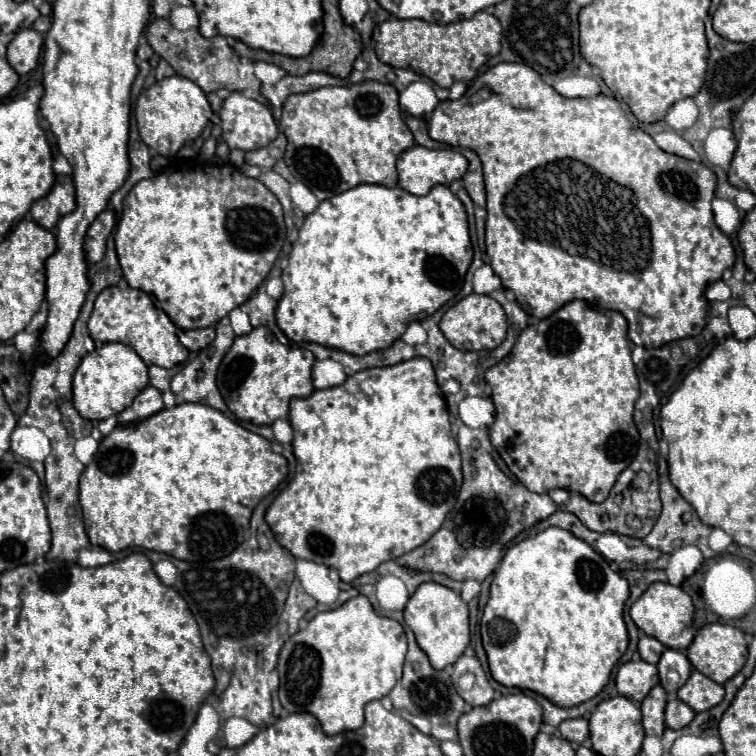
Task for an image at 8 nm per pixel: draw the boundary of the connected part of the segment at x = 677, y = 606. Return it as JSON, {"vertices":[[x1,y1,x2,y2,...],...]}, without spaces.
{"vertices":[[667,582,651,584,651,588,647,588,647,592,643,592,641,598,631,606,631,618,641,632,657,638,667,648,677,648,677,650,685,650,693,642,693,626,691,626,693,612,695,608,691,596,679,586]]}

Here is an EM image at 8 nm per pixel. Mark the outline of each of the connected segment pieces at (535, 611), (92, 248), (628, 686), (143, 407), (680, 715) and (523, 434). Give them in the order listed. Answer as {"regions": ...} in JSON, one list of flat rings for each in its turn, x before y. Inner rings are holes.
{"regions":[[[551,526,533,538,521,540,519,544,515,544,507,550,501,566,495,570,493,582,491,582,491,596,489,596,489,602,487,602,483,618,481,618,481,638,483,638,483,648,485,648,487,658,489,658,491,676,507,688,521,688,521,690,537,692,557,706,577,706,581,702,591,700,593,696,597,696,605,688,605,684,609,682,613,666,619,662,619,658,627,650,629,636,627,636,627,628,623,622,623,606,625,606,627,598,629,598,627,580,621,574,617,574,615,570,611,570,609,562,597,550,593,550,587,542,579,540,577,536,571,536,571,532]],[[111,208,103,210,95,218,95,222,89,226,87,238,85,238,85,244,83,244,85,260,89,264,95,264,95,262,99,262,103,258,103,254,105,254,105,240,111,234,113,226,115,226,115,212]],[[645,660,625,662,619,666,615,682,621,696,633,702,641,702,649,694,649,690,659,684,657,666,647,664]],[[147,386,135,400,129,408,125,408,121,414,117,414,117,422,127,426,127,424,133,424,133,422,139,422,139,420,145,420,153,414,157,414,159,410,163,410,163,398,161,398,161,392,153,386]],[[671,698,667,702,667,708,665,708,665,724,673,730,681,730,685,728,691,720,695,718,695,712,685,704,681,702,679,698]],[[573,300,551,318,527,326,511,354,485,372,497,410,495,424,489,428,491,444,531,492,545,494,553,488,567,488,599,504,609,496,617,476,631,464,639,450,639,432,633,422,639,380,631,360,631,346,623,314,595,310,585,300]]]}

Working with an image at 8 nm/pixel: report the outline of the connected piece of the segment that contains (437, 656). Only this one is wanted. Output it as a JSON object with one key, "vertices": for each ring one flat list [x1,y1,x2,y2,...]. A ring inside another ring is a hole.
{"vertices":[[421,584,405,606,405,624,413,630,419,648,427,654,433,668,443,670,457,662,469,646,469,610,451,588,441,584]]}

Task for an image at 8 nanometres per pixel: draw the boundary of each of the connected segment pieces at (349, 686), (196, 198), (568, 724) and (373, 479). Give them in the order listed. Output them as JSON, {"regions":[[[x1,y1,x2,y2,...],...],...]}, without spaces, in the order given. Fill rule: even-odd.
{"regions":[[[355,596,351,600,347,600,343,606,335,608,335,610,329,610,329,612,319,612,309,624,305,630,299,630,297,634,293,634,281,648,279,652,279,664,277,664,277,672,279,672,279,700,281,700,281,706,287,710,287,712,309,712,313,714,321,726,323,726,323,732,333,736,333,734,339,734,339,732,345,732,345,730,359,730,363,726,363,710,369,702,373,700,381,700,383,696,387,696,393,686,397,684,397,680,401,678,401,670,403,670,403,660,405,660,405,652,407,652,407,638,405,638,405,632,403,632,403,626,397,622,397,620,391,620,391,618,385,618,385,616,379,616,375,614,371,602,367,600,367,596]],[[197,162,167,168,135,184,123,200,123,216,115,232,115,248,127,284,157,298,157,308,183,330,215,326,233,308,247,302,273,268,283,240,283,208,263,182,245,176,231,164]],[[573,718,559,724,559,734,569,742,585,742,589,738,589,722,585,718]],[[415,358,415,360,407,360,403,364,385,366,385,368,369,368,369,370,349,376,345,382,351,382,351,384,341,384,341,386,327,388,327,390,315,390,309,398,291,400,289,420,295,430,293,452,297,458,297,472,295,472,295,478,273,500,273,504,269,506,269,510,265,514,265,520,271,526,277,542,283,548,287,548,295,558,305,558,305,560,313,560,313,562,331,566,339,572,341,580,349,584,355,578,359,578,361,574,373,572,379,564,383,564,387,560,395,560,395,558,411,552,413,548,425,544,441,528,445,516,453,510,459,488,463,484,463,474,461,474,459,446,457,446,455,438,451,436,451,424,449,424,445,396,437,384,433,366,427,358]]]}

